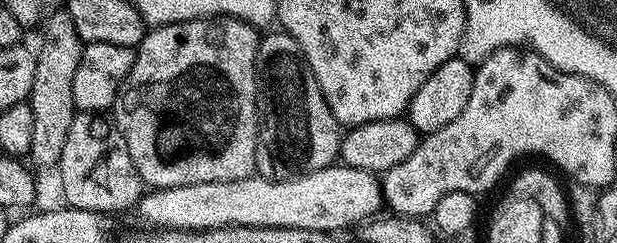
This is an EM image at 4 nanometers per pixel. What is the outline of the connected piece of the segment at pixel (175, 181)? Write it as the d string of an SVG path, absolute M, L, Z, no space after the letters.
M212 17L196 21L181 21L171 25L159 25L147 32L144 40L136 46L132 71L122 81L120 91L112 106L112 120L117 125L124 143L128 143L128 155L147 186L157 189L184 187L200 183L224 183L253 177L256 173L256 151L258 150L258 92L256 91L256 51L260 33L255 26L237 17Z

